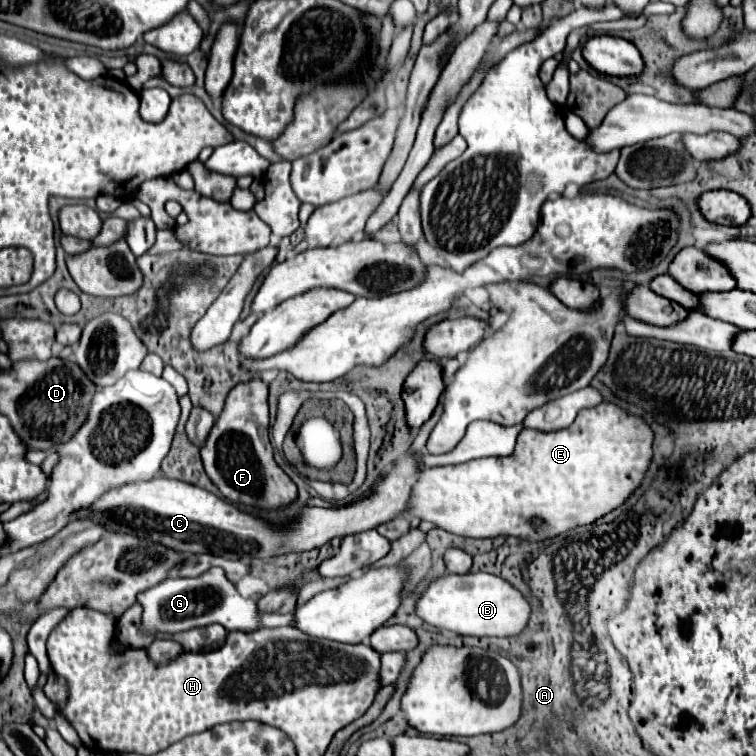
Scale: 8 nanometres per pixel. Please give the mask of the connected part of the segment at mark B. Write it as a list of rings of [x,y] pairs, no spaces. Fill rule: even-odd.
[[[466,573],[466,575],[442,575],[434,579],[426,591],[418,597],[416,615],[446,631],[454,631],[458,635],[476,635],[476,637],[510,637],[518,635],[530,615],[530,605],[508,581],[490,575],[490,573]]]

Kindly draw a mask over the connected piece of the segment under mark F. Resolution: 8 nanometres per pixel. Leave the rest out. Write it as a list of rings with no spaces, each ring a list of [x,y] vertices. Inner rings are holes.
[[[260,379],[240,383],[228,395],[228,403],[202,447],[202,463],[220,493],[240,505],[256,509],[282,509],[298,499],[298,487],[274,461],[268,439],[268,385]]]

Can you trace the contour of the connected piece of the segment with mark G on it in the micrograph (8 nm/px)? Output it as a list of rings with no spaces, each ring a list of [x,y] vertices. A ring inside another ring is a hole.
[[[212,567],[198,577],[184,579],[164,579],[152,589],[146,589],[138,595],[138,603],[144,607],[142,629],[144,631],[162,631],[162,633],[180,633],[192,627],[204,627],[210,623],[220,623],[226,631],[258,631],[284,627],[292,623],[292,615],[278,613],[260,613],[258,601],[246,599],[238,593],[236,585],[226,577],[220,567]]]

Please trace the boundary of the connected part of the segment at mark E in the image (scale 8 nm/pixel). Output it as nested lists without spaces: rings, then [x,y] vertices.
[[[600,403],[598,407],[592,407],[588,411],[580,411],[580,415],[576,417],[576,423],[572,423],[566,429],[560,431],[552,431],[552,433],[536,433],[536,431],[520,431],[518,435],[518,443],[516,443],[516,455],[512,455],[512,459],[496,459],[496,457],[488,457],[488,459],[476,459],[472,463],[462,463],[462,465],[446,465],[446,467],[432,467],[432,469],[424,469],[420,473],[420,477],[414,481],[412,491],[410,491],[410,499],[408,505],[404,509],[404,517],[408,519],[420,519],[420,521],[430,521],[436,527],[454,533],[454,535],[462,535],[462,537],[498,537],[498,535],[514,535],[526,541],[544,541],[550,537],[556,537],[572,527],[578,525],[586,525],[586,523],[594,523],[598,517],[606,515],[608,511],[616,509],[618,505],[622,505],[630,493],[640,485],[650,457],[652,457],[652,439],[654,433],[652,429],[634,415],[628,415],[626,411],[622,411],[620,407],[612,405],[612,403]]]

